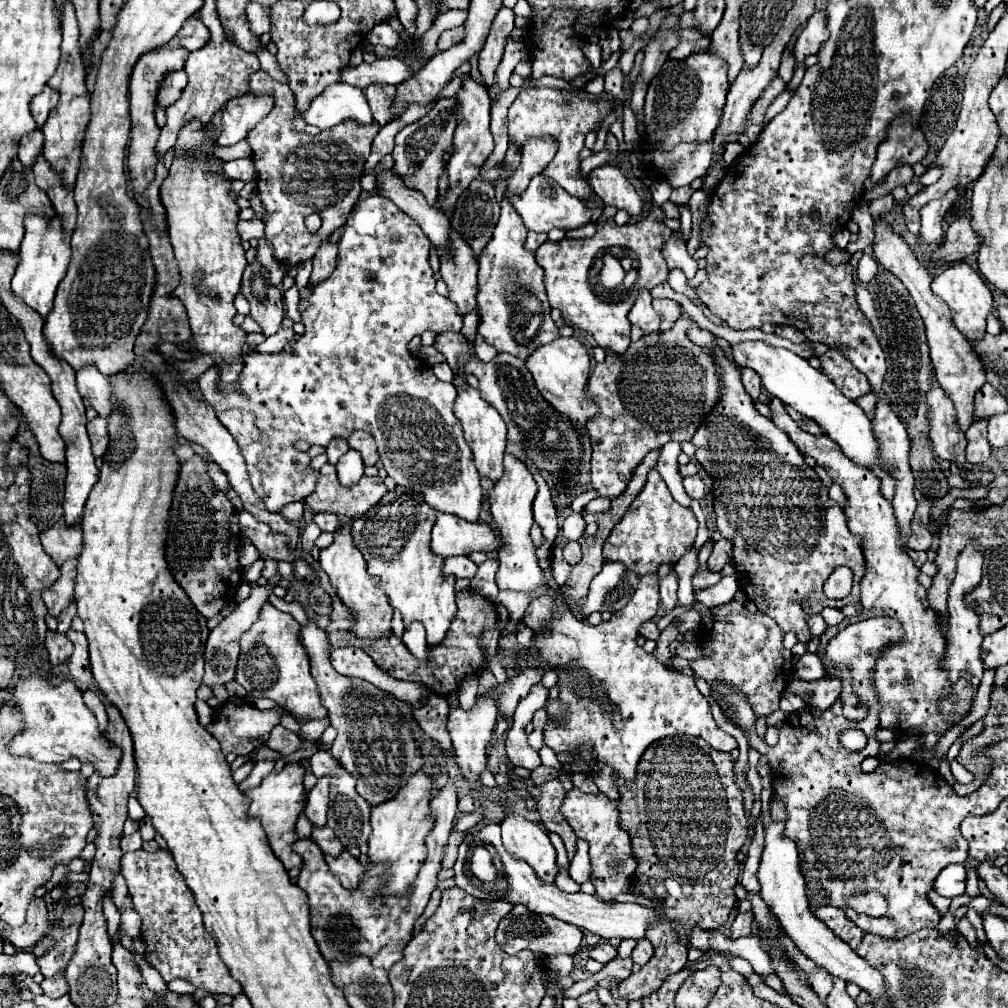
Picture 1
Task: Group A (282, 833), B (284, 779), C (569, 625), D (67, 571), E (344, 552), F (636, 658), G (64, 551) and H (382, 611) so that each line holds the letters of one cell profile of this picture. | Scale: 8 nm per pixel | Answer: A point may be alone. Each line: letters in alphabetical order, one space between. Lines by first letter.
A B
C F
D
E H
G

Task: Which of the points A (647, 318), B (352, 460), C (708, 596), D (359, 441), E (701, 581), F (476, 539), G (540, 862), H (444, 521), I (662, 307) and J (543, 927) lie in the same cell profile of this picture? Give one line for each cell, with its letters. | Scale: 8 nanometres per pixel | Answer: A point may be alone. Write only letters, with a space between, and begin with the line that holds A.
A
B
C
D
E
F H
G
I
J

